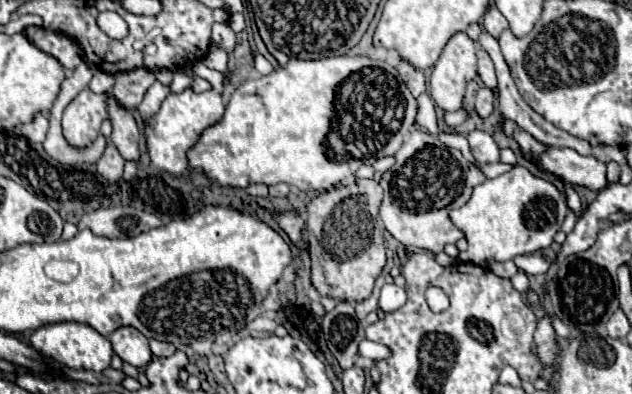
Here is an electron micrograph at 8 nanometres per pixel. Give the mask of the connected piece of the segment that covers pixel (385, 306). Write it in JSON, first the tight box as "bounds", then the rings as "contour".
{"bounds":[380,285,406,313],"contour":[[[384,285],[382,287],[382,293],[380,293],[380,309],[384,313],[390,313],[390,311],[396,311],[400,309],[402,305],[406,303],[406,291],[398,285]]]}

